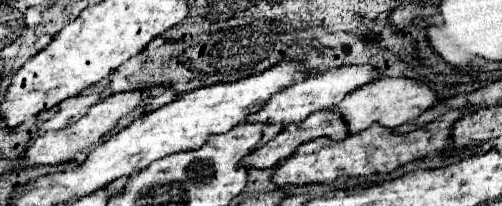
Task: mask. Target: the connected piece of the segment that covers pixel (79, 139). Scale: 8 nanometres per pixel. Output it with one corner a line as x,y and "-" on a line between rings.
135,89
135,91
127,91
127,93
115,93
109,95
107,99
99,101
97,105
89,107
89,113
83,115
79,121
71,123
67,129
61,131
47,131
43,137
37,137
33,141
33,145
29,145
23,153
23,157
19,157
19,169
29,169
29,167
41,167
41,165
61,165
61,163
69,163
75,153
81,151
89,151
105,133
113,131
115,125
119,123
119,119
123,119
125,115
129,115
137,105
141,105
145,99
149,99
151,89

